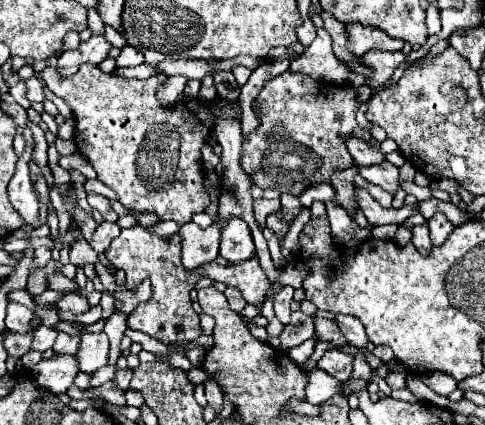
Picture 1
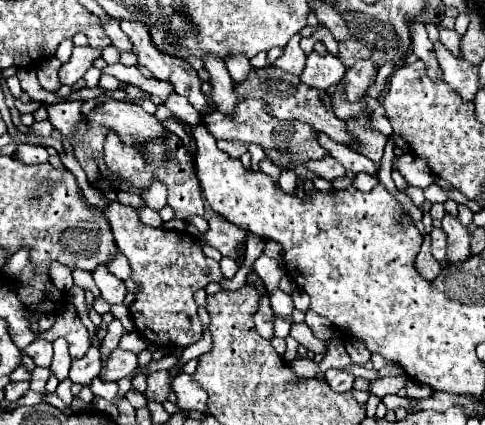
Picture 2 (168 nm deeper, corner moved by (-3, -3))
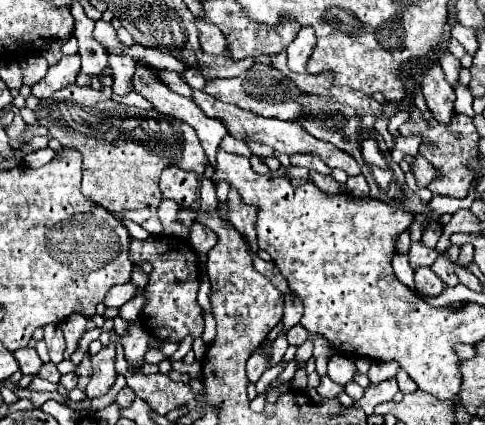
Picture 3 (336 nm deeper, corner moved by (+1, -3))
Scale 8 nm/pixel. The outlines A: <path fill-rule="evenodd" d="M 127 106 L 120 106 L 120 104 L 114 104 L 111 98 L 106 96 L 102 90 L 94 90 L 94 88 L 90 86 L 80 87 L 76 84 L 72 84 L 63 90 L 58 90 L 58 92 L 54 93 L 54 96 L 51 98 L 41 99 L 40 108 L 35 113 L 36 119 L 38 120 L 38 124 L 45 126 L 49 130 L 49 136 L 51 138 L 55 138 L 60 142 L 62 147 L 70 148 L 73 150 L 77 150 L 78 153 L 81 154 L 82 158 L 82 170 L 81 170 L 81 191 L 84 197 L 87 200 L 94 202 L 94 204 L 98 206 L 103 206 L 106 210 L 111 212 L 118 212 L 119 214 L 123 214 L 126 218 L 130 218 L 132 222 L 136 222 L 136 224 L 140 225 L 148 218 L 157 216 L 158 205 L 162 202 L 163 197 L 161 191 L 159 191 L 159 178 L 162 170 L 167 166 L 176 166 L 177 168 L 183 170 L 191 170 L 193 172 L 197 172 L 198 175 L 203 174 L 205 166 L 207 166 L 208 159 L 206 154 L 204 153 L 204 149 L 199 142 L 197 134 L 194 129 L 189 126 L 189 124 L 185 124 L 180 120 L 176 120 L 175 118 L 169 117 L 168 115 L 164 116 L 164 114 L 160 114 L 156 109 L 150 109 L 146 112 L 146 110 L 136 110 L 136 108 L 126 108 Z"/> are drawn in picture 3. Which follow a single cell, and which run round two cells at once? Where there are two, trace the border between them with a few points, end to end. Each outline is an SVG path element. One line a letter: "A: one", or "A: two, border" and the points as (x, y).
A: one

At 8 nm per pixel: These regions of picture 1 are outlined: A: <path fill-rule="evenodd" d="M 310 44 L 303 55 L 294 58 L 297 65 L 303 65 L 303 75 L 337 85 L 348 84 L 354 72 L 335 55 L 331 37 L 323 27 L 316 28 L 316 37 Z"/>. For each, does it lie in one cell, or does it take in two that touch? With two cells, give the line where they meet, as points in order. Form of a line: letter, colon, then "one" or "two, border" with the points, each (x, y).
A: one

